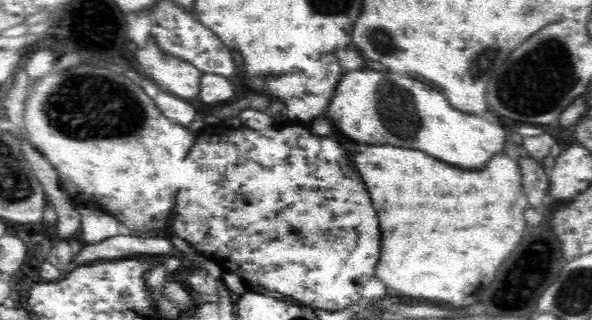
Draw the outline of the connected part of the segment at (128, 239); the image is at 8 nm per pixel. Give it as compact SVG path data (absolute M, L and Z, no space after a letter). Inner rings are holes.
M119 233L103 241L83 245L72 262L79 266L94 264L95 261L119 260L135 253L169 253L171 247L171 240L163 237L137 237Z

